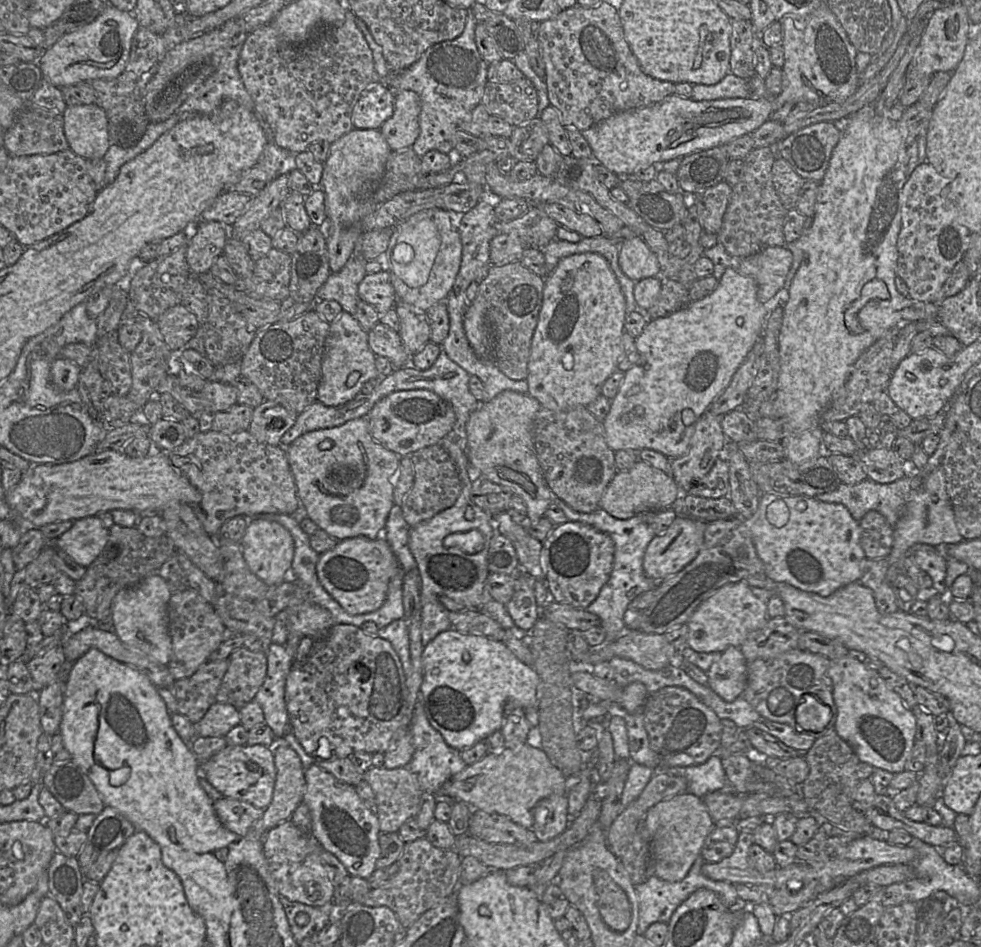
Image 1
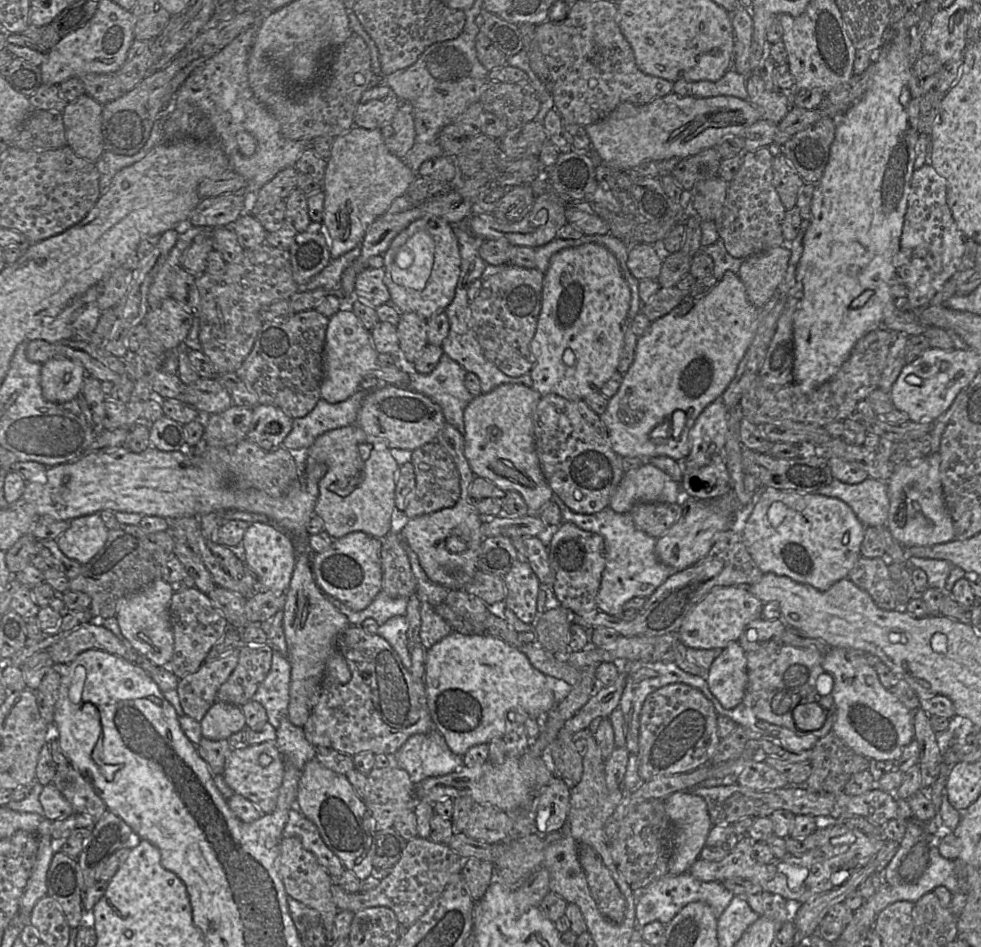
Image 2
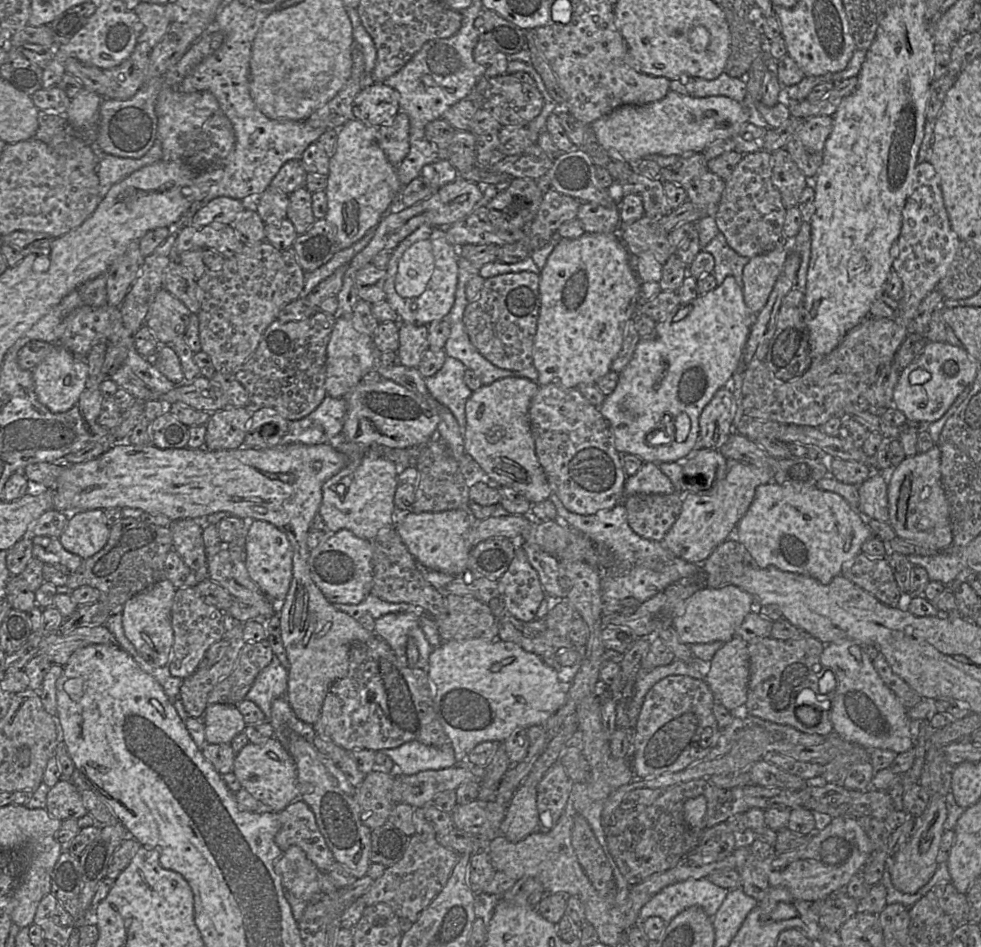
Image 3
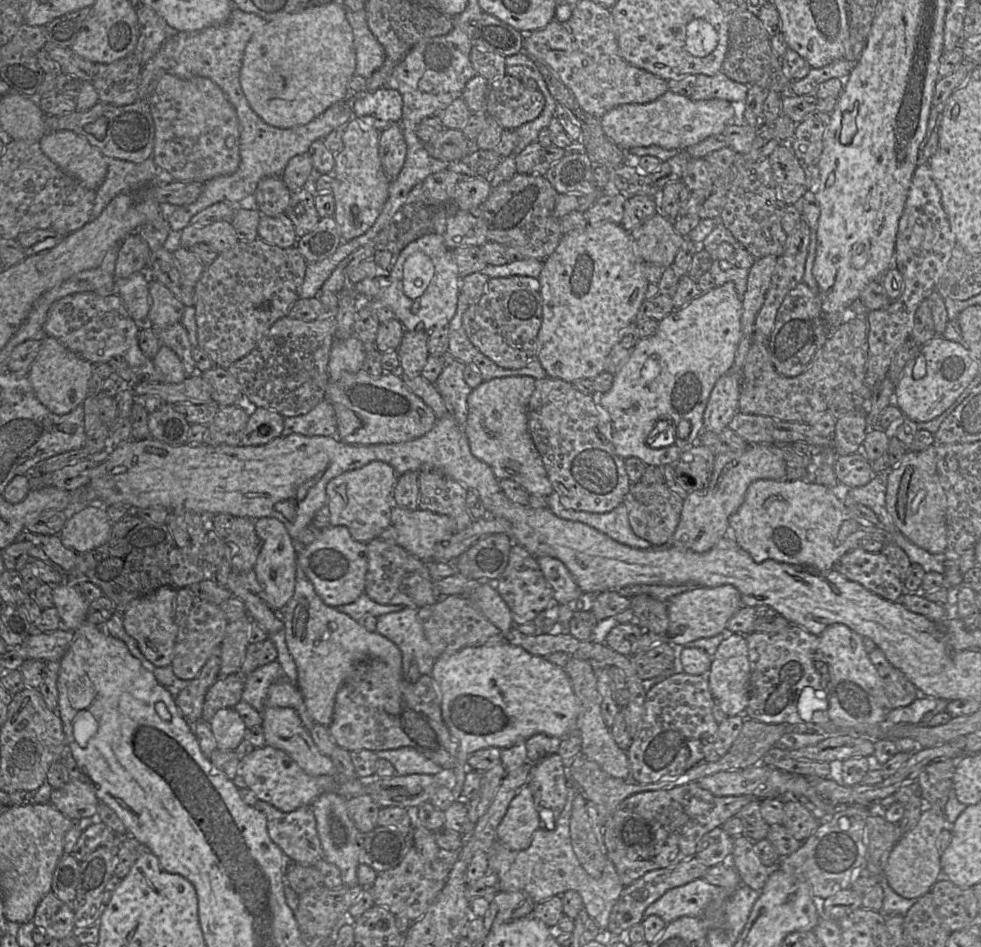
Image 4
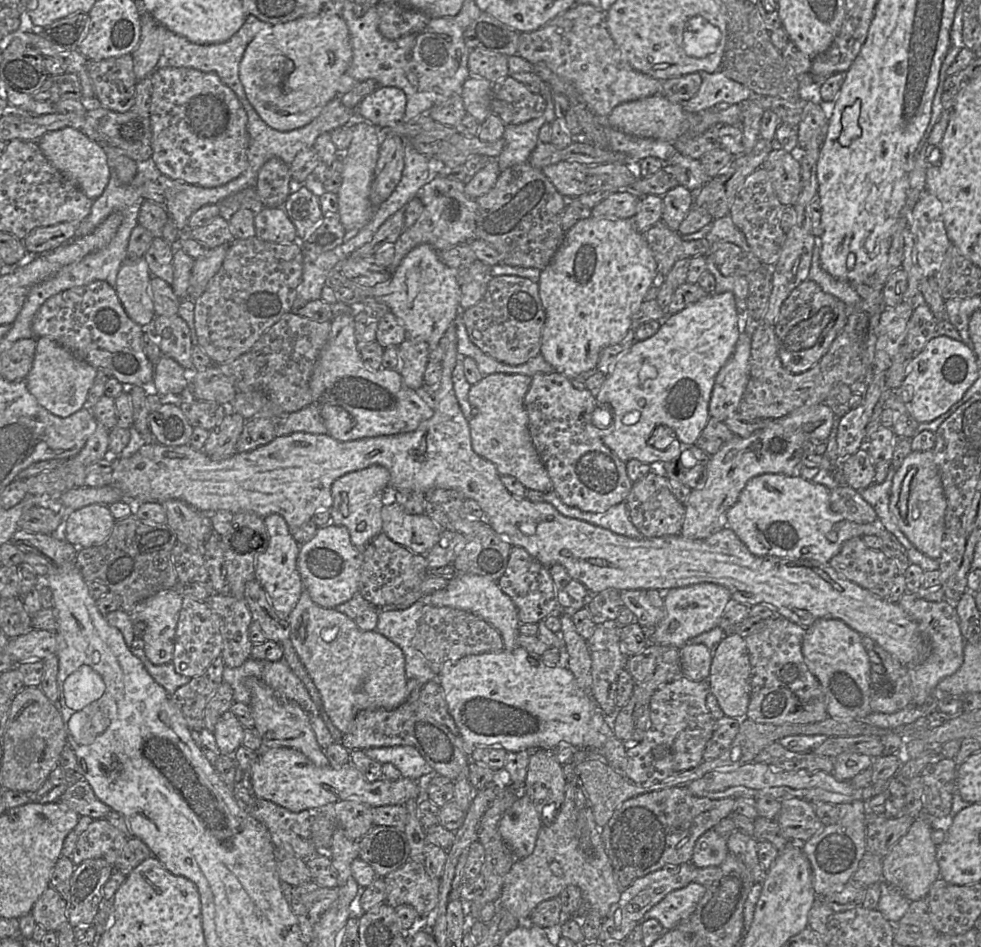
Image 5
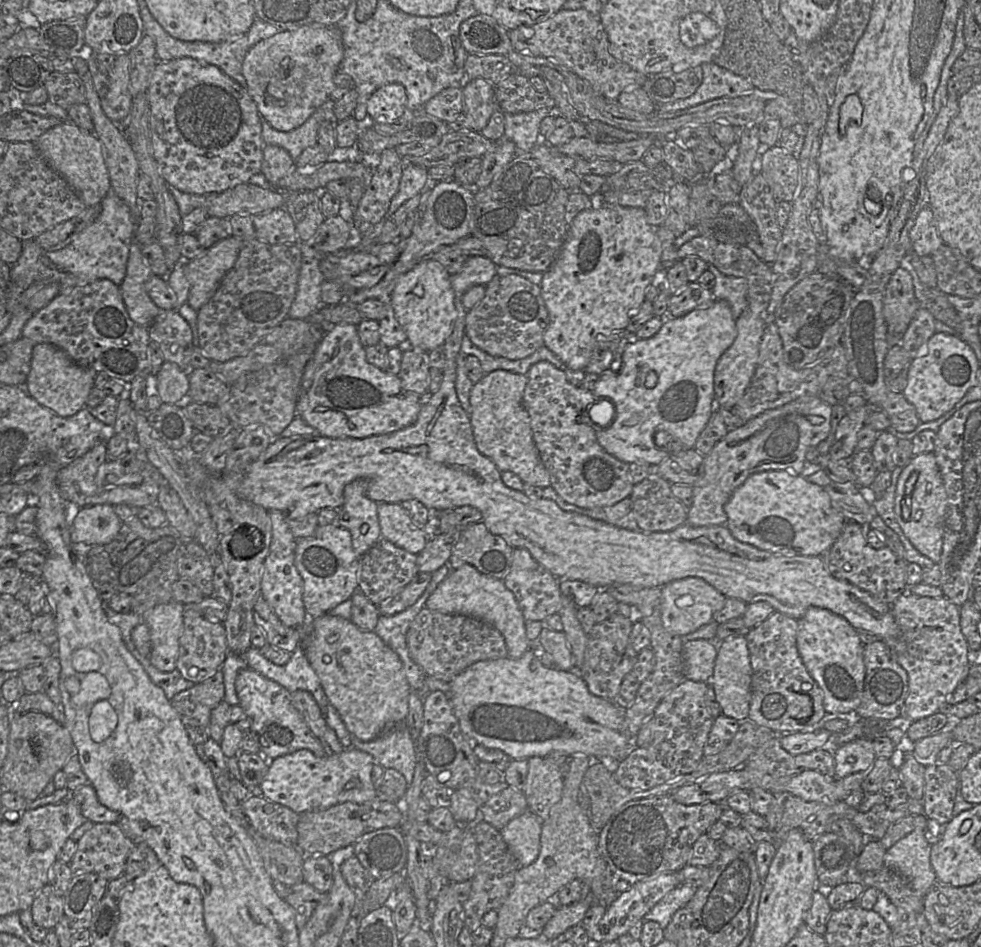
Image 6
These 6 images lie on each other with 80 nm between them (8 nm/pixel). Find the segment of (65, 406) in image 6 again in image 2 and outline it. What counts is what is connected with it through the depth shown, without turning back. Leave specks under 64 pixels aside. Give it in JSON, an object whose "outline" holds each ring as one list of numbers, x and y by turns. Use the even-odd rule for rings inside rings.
{"outline":[[53,358,42,364,41,389,45,400,65,403,77,398,85,377,84,367,66,358]]}

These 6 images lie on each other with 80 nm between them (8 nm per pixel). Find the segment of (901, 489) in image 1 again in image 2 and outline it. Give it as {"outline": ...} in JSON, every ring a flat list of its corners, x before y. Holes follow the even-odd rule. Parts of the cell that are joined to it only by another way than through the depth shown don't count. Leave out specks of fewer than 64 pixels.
{"outline":[[868,477,861,483,847,484,834,479,817,493,848,504,865,527,888,527,890,501,887,482]]}

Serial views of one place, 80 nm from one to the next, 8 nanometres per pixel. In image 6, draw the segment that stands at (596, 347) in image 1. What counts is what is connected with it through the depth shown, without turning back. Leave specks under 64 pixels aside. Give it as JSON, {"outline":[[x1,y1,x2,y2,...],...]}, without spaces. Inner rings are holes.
{"outline":[[603,204,602,207,584,210,574,218,570,226,568,226,567,236,558,257,551,267,543,273,540,285,542,298,548,311,548,326,544,333,544,346,552,351,564,363,564,368,584,370,591,359,593,348,597,342,615,340,623,338,624,336,634,337,628,333,626,328,631,315,646,300,647,289,652,284,654,278,656,278,656,273,661,267,661,255,661,241,656,234,655,227,652,227,648,223,646,211,643,208,623,207,617,204]]}

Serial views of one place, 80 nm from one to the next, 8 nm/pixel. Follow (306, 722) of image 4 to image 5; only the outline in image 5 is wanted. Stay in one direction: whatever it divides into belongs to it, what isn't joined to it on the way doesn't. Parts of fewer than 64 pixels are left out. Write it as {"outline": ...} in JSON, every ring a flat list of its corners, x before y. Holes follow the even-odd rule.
{"outline":[[284,658,276,662,269,660,260,661,265,664,262,676,264,683,268,687,272,688,281,698,298,703,298,705,308,716,320,716,329,729,333,741,340,742,343,733,333,725,330,718,325,713,322,700,321,705,319,706,316,706,313,703,304,684,293,673,287,661]]}

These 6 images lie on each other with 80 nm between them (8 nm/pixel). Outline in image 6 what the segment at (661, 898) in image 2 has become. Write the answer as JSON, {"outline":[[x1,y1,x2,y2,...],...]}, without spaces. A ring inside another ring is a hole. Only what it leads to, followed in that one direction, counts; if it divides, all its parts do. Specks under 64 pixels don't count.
{"outline":[[679,885,667,893,643,918,643,921,655,921,664,930,674,913,685,906,694,896,695,887]]}

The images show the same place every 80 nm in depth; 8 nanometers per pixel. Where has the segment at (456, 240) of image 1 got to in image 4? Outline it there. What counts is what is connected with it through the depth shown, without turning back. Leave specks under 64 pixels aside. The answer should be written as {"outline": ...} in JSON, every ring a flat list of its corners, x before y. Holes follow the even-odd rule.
{"outline":[[428,233,409,243,398,253,397,259,389,270,389,282,383,286,375,299,386,303,393,310,395,317,401,322,406,331,429,333,438,327,448,327,457,310,461,278,451,249,446,246,441,235],[416,251,425,253,431,259,434,265,434,276,420,297,410,299,404,294,403,266,406,259]]}

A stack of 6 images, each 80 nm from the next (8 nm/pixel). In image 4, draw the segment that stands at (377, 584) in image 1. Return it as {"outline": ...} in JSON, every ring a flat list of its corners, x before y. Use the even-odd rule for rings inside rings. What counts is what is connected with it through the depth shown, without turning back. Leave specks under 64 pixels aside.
{"outline":[[327,526,311,544,300,548,298,566,312,582,316,593,331,607,355,602,365,593,368,571,367,543,352,538,346,526]]}

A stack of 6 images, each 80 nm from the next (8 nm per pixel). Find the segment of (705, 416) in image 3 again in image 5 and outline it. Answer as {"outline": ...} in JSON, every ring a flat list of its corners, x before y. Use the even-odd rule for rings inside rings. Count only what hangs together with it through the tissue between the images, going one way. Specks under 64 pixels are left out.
{"outline":[[751,328,741,331,735,350,718,372,709,403,709,415,721,422,738,411,750,375]]}

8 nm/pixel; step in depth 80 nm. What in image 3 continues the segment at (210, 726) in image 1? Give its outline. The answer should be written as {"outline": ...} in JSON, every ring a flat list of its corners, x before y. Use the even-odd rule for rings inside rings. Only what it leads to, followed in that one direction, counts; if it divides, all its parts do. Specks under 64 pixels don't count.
{"outline":[[228,704,208,705,202,721,208,744,230,744,247,726,237,706]]}

